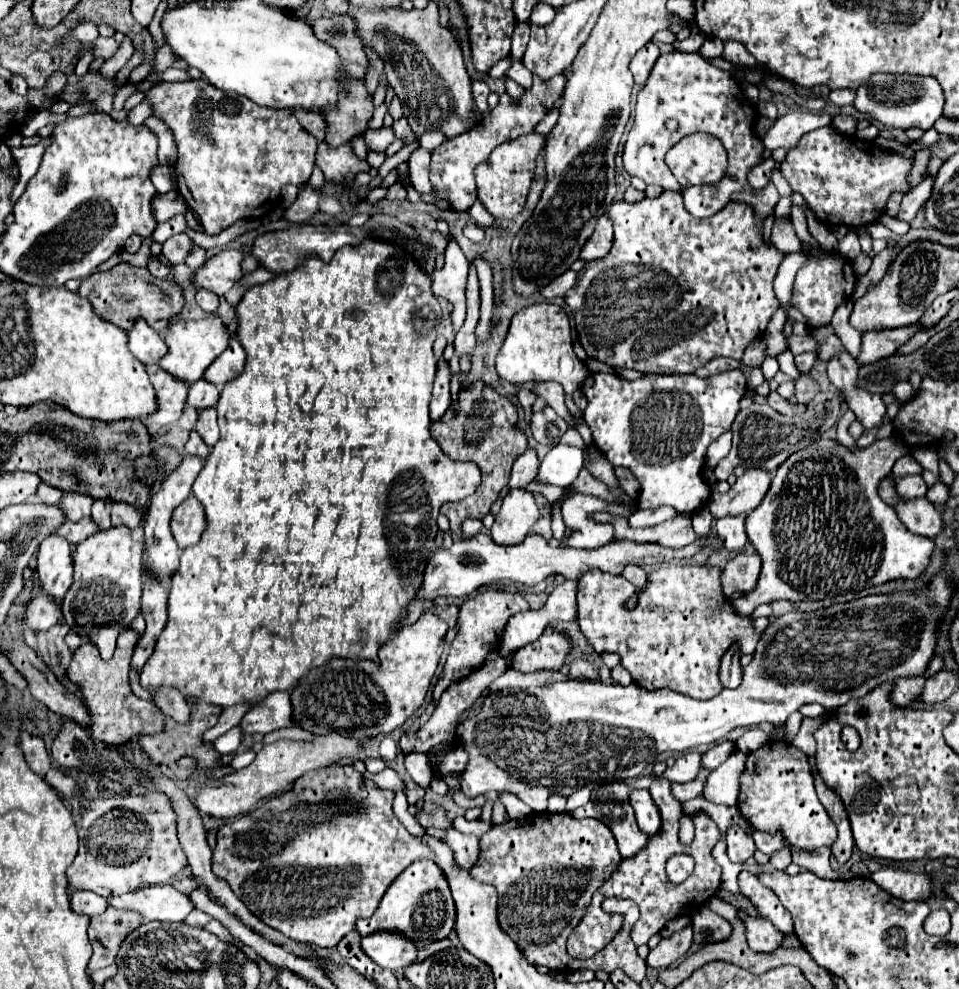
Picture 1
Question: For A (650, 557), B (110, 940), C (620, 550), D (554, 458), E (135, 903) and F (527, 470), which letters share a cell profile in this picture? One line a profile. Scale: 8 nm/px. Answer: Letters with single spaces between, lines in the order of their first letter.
A C
B
D
E
F

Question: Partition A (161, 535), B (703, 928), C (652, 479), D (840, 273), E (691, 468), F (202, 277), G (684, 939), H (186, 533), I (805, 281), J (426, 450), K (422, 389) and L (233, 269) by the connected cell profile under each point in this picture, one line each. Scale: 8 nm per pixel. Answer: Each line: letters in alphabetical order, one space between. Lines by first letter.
A
B
C E
D I
F L
G
H
J K

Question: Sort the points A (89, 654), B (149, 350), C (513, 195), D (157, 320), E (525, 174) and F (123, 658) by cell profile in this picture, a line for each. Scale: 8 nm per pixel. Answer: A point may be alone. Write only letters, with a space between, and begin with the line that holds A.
A F
B
C E
D

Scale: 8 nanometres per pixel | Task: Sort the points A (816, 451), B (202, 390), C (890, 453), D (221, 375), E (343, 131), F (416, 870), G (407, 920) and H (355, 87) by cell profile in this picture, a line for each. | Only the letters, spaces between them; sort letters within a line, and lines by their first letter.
A C
B
D
E H
F G

